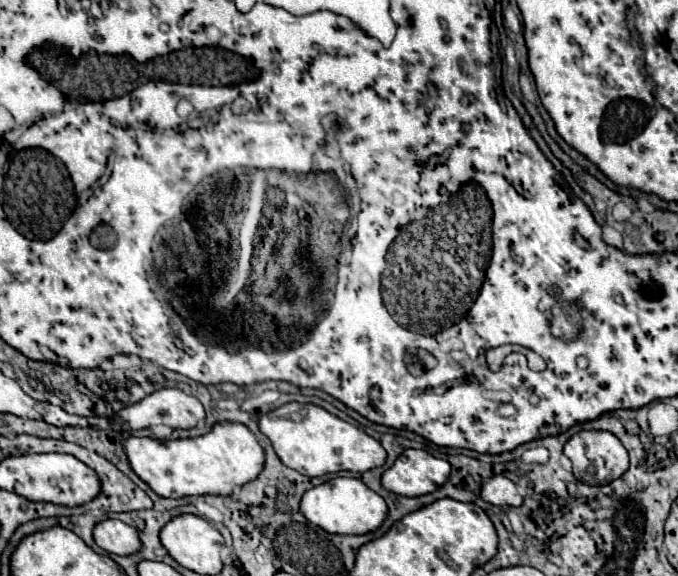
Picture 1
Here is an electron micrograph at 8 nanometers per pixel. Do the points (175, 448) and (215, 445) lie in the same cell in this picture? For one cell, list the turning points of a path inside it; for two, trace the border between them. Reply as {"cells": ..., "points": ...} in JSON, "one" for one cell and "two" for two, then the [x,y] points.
{"cells":"one","points":[[183,453]]}

